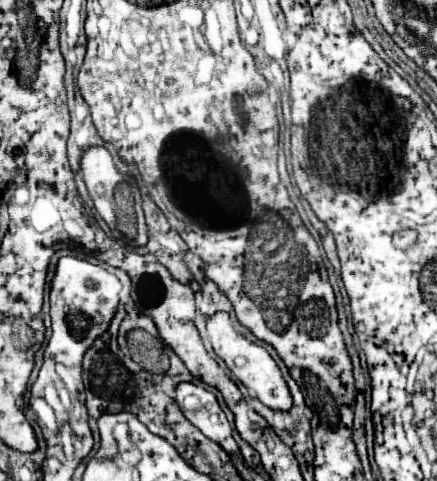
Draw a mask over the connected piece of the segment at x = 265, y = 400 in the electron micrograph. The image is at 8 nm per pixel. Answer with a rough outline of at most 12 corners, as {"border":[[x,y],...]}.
{"border":[[226,312],[208,322],[214,352],[272,410],[292,396],[272,356],[232,328]]}

